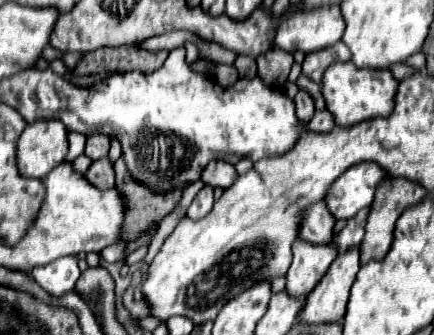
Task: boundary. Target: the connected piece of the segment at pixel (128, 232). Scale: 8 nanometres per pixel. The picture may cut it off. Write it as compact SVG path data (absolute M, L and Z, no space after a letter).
M122 158L114 164L114 174L116 174L116 188L126 202L122 226L124 242L132 242L140 238L140 234L148 232L154 224L160 224L162 218L168 216L182 198L180 190L172 190L170 194L150 194L146 186L134 182L126 174Z

